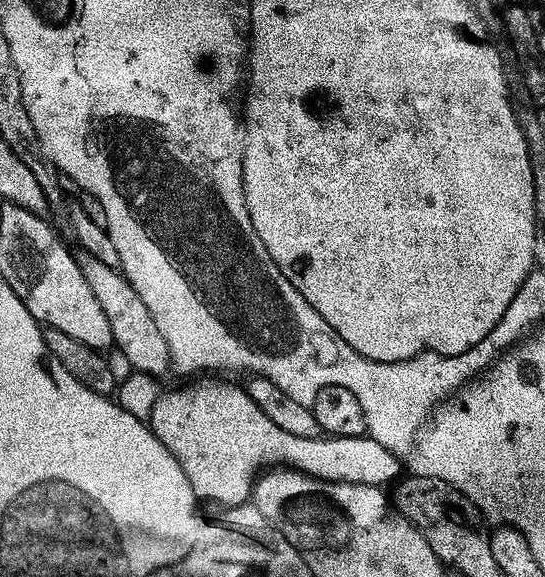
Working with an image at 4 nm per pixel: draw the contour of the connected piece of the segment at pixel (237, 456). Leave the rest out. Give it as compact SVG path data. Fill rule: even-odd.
M200 381L197 385L188 385L185 389L172 389L161 392L156 398L150 416L150 428L153 433L178 459L190 487L194 487L201 502L213 501L219 507L231 507L245 504L252 496L253 484L261 471L269 467L287 467L310 475L319 481L345 481L359 485L388 484L402 473L399 459L393 455L378 439L363 437L330 437L321 435L302 439L302 435L289 435L282 427L274 427L270 419L250 399L250 395L239 384L227 385L224 381Z

